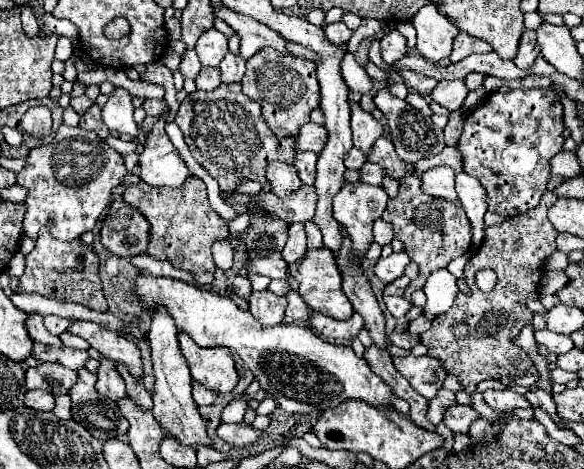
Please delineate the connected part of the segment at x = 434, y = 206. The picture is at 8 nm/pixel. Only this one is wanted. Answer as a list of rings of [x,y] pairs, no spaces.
[[[408,175],[400,181],[400,191],[394,199],[388,201],[382,219],[394,227],[394,235],[404,243],[410,259],[420,267],[420,275],[404,291],[404,299],[408,301],[410,293],[424,287],[432,271],[446,267],[454,257],[464,255],[470,247],[470,223],[464,215],[464,209],[460,207],[460,201],[438,203],[438,199],[432,199],[422,191],[422,181],[416,175]]]

